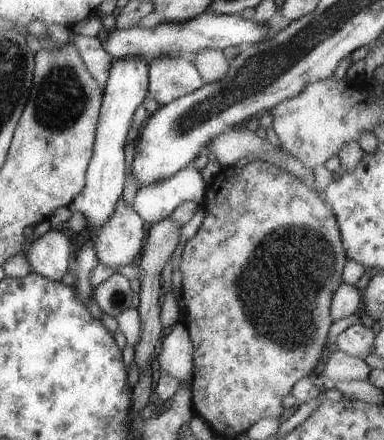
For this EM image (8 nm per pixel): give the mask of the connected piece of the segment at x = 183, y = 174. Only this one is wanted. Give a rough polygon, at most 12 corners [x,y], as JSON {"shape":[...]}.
{"shape":[[188,163],[168,179],[138,188],[131,208],[146,223],[180,202],[202,206],[207,187]]}

